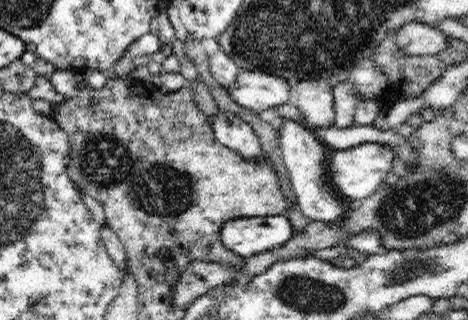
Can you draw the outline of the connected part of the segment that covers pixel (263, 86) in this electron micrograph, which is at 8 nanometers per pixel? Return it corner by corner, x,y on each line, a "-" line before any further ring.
241,71
236,76
234,84
226,89
234,102
237,102
244,108
254,110
256,113
261,113
267,108
288,103
288,99
290,98
290,86
286,83
285,78
258,71

